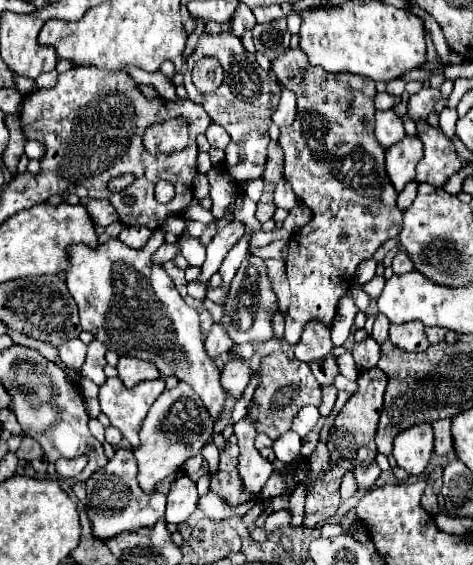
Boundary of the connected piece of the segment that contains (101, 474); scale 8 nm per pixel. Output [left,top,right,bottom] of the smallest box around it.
[86,448,178,540]

